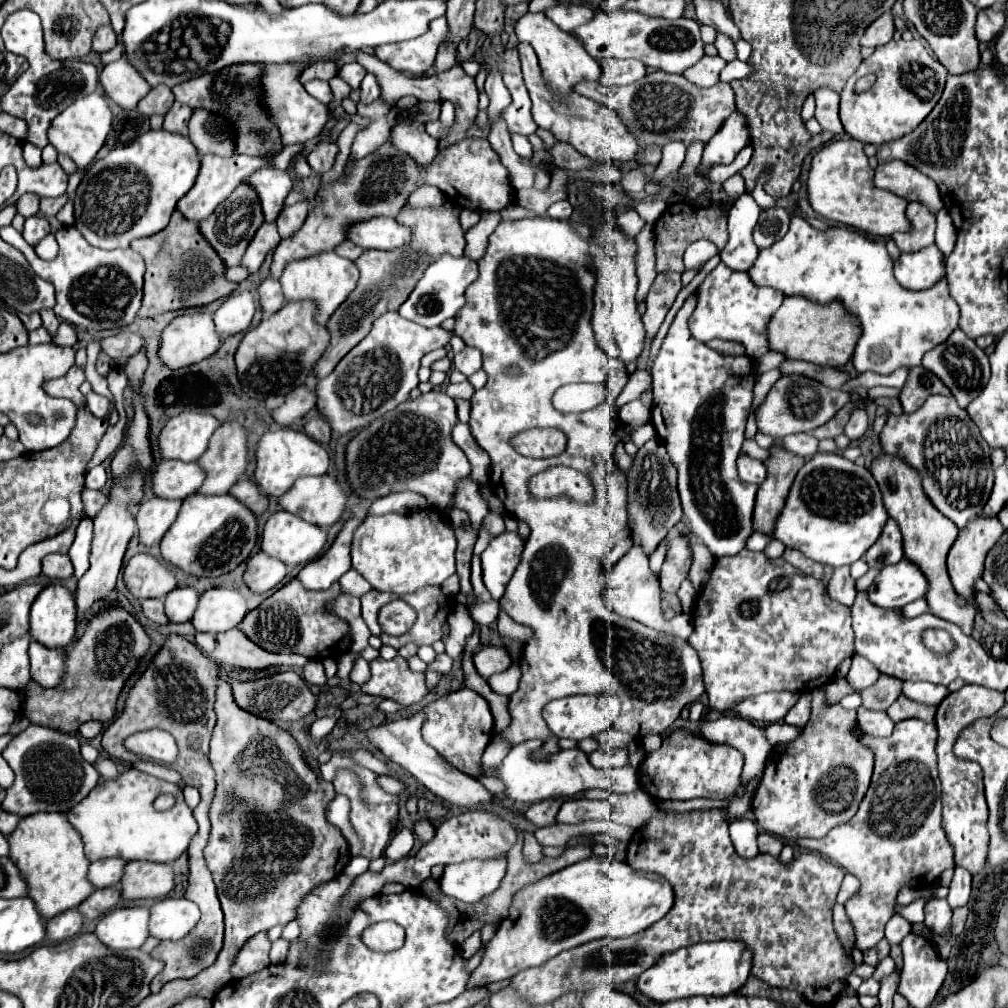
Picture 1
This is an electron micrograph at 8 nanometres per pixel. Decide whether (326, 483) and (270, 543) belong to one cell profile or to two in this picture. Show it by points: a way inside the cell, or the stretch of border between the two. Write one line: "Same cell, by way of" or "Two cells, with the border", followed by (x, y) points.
Two cells, with the border (282, 509), (285, 512), (298, 516), (298, 519), (305, 520), (309, 524), (316, 524), (326, 530)

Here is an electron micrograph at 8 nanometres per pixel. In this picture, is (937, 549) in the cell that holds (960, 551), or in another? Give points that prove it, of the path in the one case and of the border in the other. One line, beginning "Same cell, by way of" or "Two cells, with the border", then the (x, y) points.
Two cells, with the border (959, 529), (955, 543), (951, 546), (947, 556), (948, 573), (955, 590), (960, 596), (960, 605), (965, 605), (966, 603), (976, 605)

